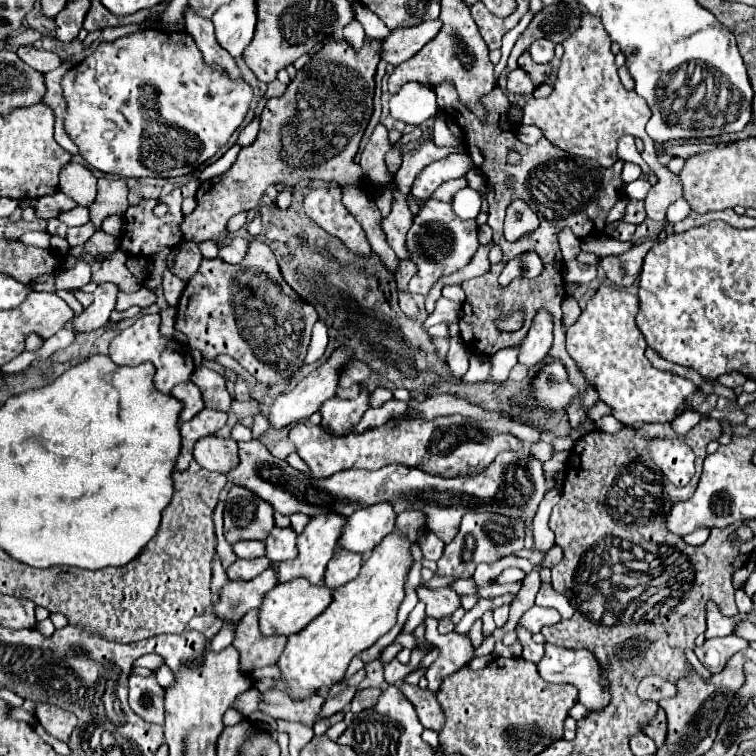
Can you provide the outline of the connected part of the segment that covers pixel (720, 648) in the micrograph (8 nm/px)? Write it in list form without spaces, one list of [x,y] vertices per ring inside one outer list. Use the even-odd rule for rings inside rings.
[[[726,636],[726,638],[716,638],[716,642],[706,640],[700,648],[694,648],[694,654],[712,674],[716,674],[722,670],[722,664],[726,664],[726,660],[734,652],[747,647],[749,647],[748,641],[738,638],[738,636]],[[706,662],[708,662],[708,666]]]

